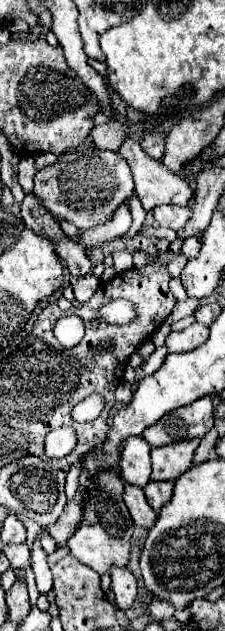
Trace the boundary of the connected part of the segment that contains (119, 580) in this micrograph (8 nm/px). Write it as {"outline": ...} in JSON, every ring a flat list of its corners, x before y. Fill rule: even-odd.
{"outline":[[113,568,111,570,111,590,115,594,115,602,121,610,133,606,137,596,137,582,129,568]]}

